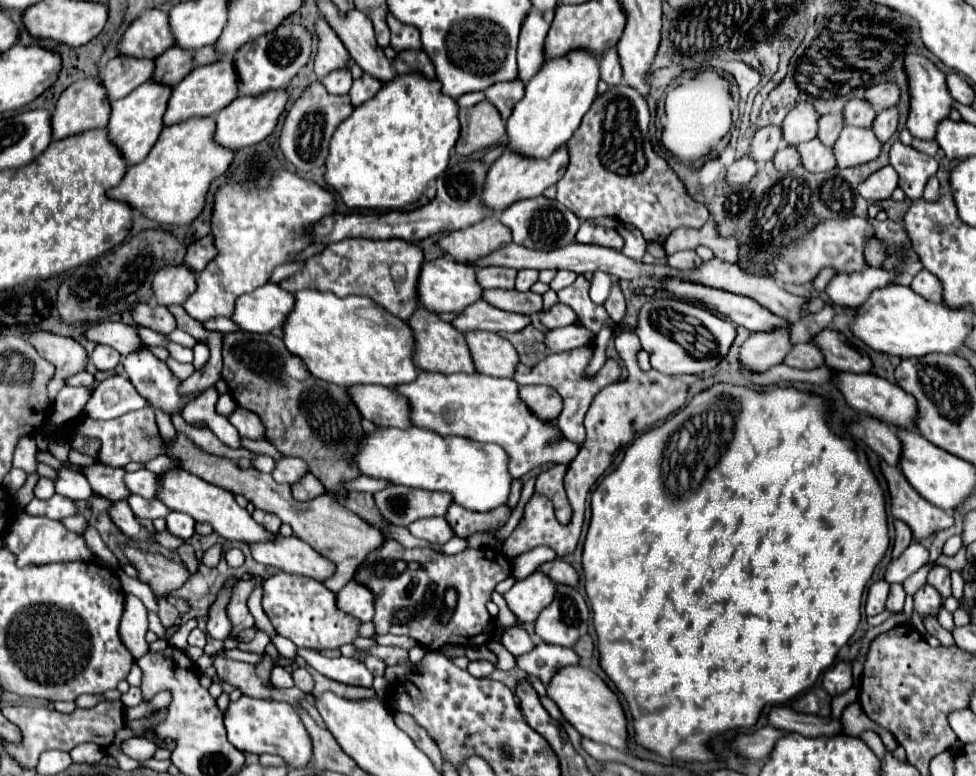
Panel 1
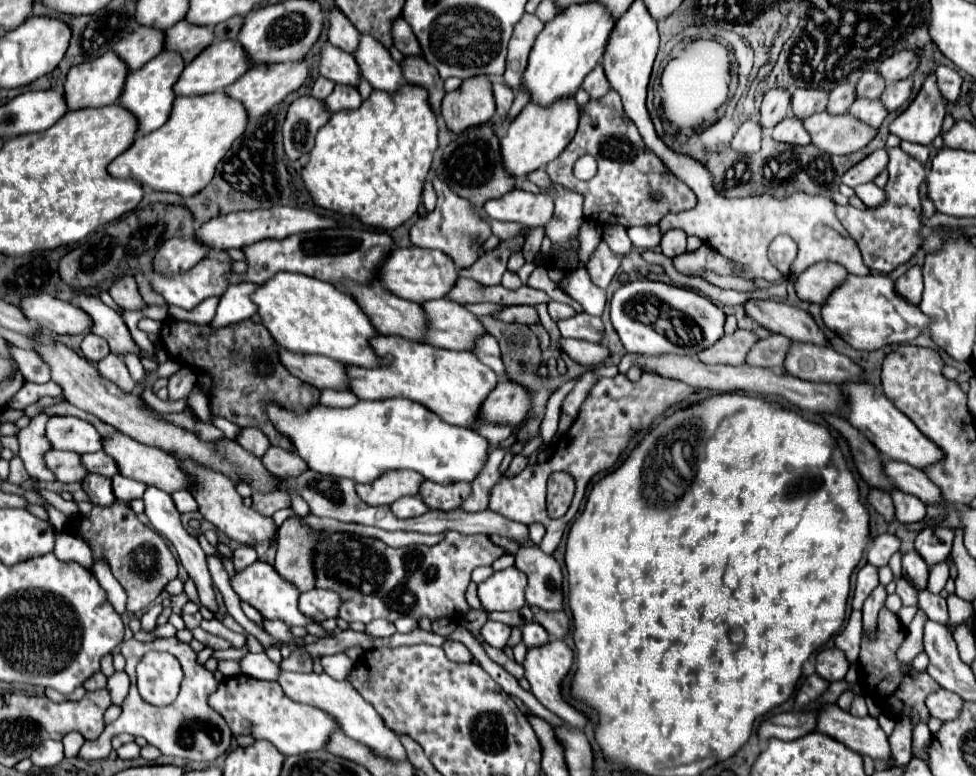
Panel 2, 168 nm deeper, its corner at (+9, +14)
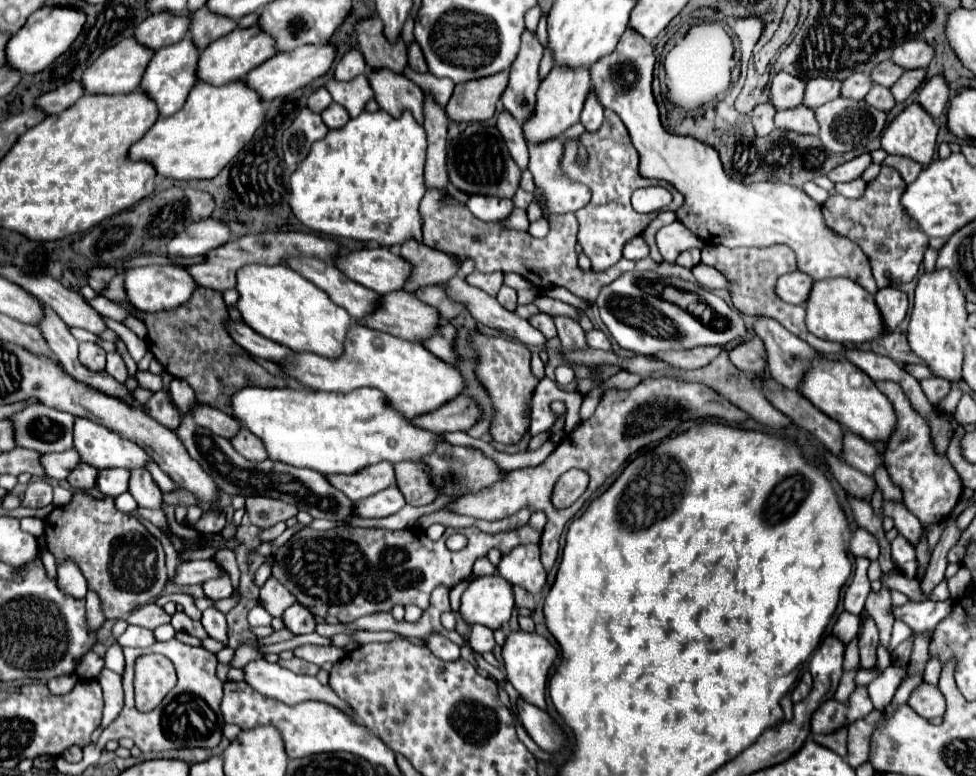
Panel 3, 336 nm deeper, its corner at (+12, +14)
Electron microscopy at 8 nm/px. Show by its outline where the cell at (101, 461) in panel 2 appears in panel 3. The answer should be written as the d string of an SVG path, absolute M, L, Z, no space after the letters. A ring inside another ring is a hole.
M74 449L62 451L62 453L44 453L40 455L40 465L44 469L44 475L50 479L66 479L70 469L80 463L80 457Z

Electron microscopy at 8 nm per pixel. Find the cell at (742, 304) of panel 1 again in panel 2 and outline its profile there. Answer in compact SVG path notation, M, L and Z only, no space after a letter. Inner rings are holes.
M747 299L745 313L761 327L765 327L773 333L781 333L781 335L789 337L791 341L829 345L825 333L815 323L811 313L807 313L799 307L771 301L771 299Z

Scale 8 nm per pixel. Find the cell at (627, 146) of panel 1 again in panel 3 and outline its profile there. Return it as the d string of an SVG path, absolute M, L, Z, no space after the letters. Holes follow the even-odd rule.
M606 109L604 111L602 129L598 133L584 133L580 137L580 141L586 147L586 153L590 153L588 163L580 165L578 163L578 147L576 147L576 143L564 141L562 169L564 169L564 173L568 177L588 185L590 191L592 191L590 203L576 213L578 223L580 223L578 243L582 245L584 253L590 257L594 269L606 269L606 267L614 265L616 261L620 261L622 247L626 245L626 241L630 241L632 237L640 235L642 229L646 229L650 225L650 221L656 217L656 213L642 215L642 213L636 213L632 209L630 197L632 197L632 193L636 189L648 187L648 185L662 185L662 187L666 187L674 195L674 201L668 207L672 211L678 209L684 203L684 197L666 181L638 177L638 153L636 153L636 149L634 149L634 145L630 141L626 125L622 123L622 119L614 111Z

